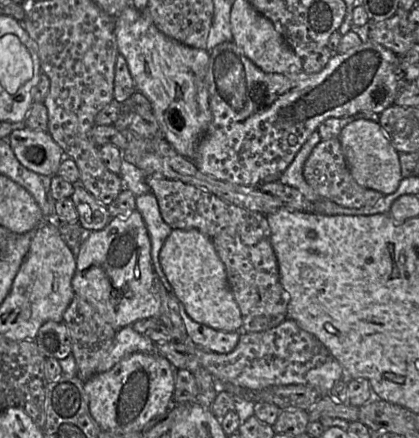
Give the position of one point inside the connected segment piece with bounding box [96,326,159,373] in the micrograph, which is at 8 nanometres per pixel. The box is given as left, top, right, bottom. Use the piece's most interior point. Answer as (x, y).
(127, 341)

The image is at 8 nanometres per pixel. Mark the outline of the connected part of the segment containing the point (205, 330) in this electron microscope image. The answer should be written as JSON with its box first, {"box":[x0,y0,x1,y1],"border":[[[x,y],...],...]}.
{"box":[170,293,240,354],"border":[[[171,293],[170,307],[179,314],[189,338],[201,349],[219,354],[227,354],[235,349],[240,332],[224,332],[215,330],[192,320],[183,304]]]}

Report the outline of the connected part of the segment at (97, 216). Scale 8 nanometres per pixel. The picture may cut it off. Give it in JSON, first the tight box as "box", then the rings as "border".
{"box":[71,182,111,232],"border":[[[80,182],[72,185],[74,192],[71,200],[75,205],[81,227],[89,232],[105,228],[111,220],[107,207],[97,202]]]}

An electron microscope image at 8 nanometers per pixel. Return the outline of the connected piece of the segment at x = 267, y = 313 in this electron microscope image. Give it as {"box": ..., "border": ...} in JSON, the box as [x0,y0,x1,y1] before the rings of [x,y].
{"box":[145,174,289,332],"border":[[[160,174],[146,175],[145,182],[150,187],[151,193],[153,193],[157,199],[160,214],[161,214],[164,222],[172,230],[173,229],[180,229],[180,230],[196,229],[211,239],[219,258],[221,259],[222,263],[225,266],[229,287],[230,287],[231,292],[234,296],[234,299],[240,309],[241,317],[242,317],[242,331],[244,331],[244,332],[266,331],[266,330],[272,329],[272,328],[278,326],[279,324],[281,324],[283,321],[285,321],[287,319],[287,306],[288,306],[288,302],[289,302],[289,295],[284,290],[284,288],[282,287],[282,285],[280,283],[277,258],[275,256],[275,253],[274,253],[274,250],[273,250],[273,247],[271,244],[271,229],[270,229],[270,226],[267,222],[265,215],[238,207],[231,203],[228,203],[226,201],[224,201],[223,199],[217,197],[216,195],[214,195],[208,191],[202,190],[194,185],[187,184],[187,183],[184,183],[179,180],[166,179],[166,178],[162,177]]]}

